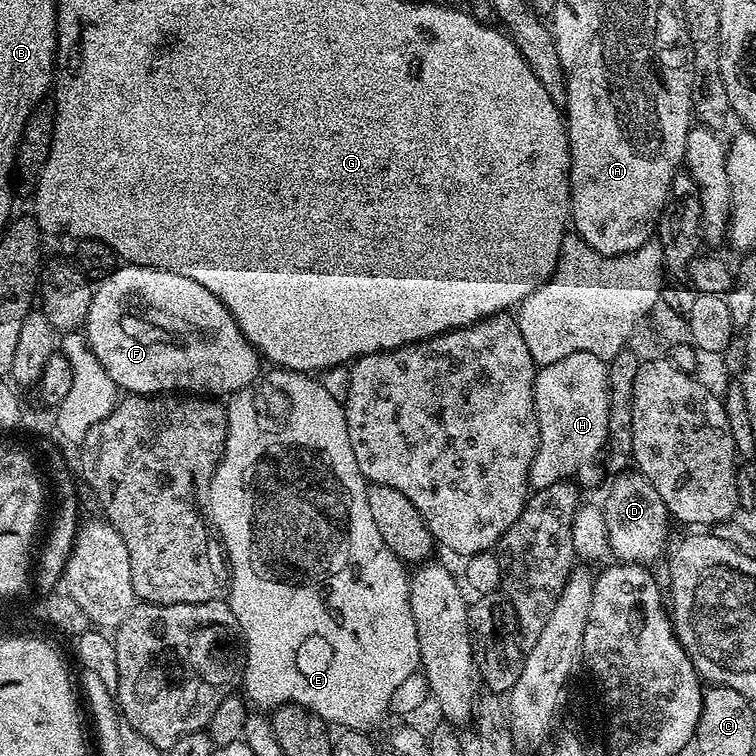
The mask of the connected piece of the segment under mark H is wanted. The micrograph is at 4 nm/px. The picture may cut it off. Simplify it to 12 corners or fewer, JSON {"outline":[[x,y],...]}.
{"outline":[[607,361],[534,382],[533,489],[606,475]]}

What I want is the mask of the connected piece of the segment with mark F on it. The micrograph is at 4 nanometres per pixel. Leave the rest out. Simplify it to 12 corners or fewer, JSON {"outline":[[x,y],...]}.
{"outline":[[127,262],[82,331],[117,389],[230,398],[262,357],[194,278]]}

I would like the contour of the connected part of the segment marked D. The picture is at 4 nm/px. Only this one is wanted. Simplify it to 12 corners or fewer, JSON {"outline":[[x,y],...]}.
{"outline":[[638,470],[601,507],[610,551],[652,566],[668,542],[668,508]]}

